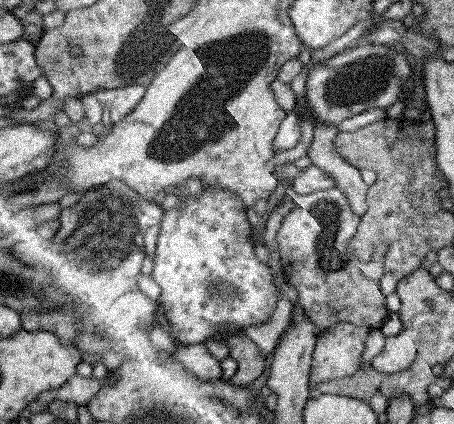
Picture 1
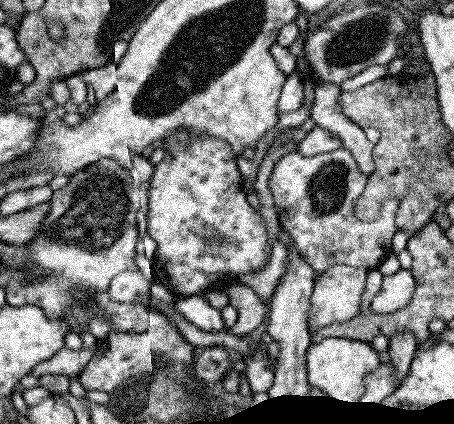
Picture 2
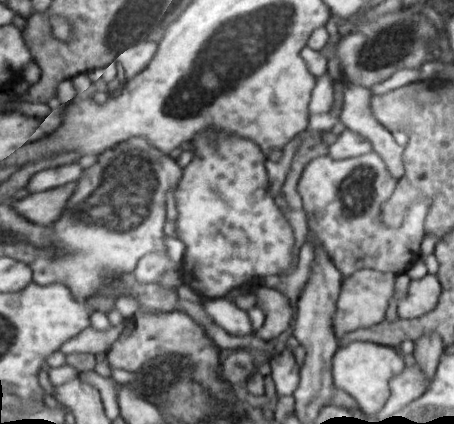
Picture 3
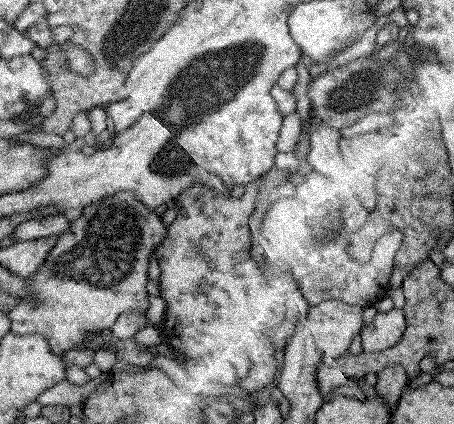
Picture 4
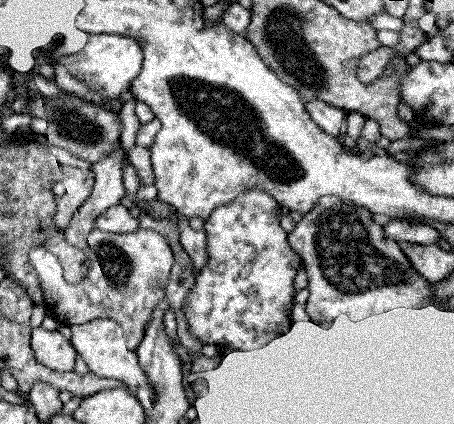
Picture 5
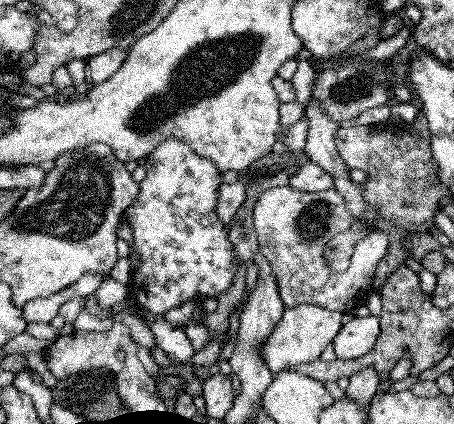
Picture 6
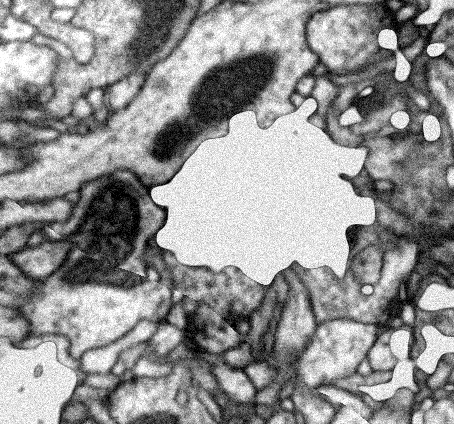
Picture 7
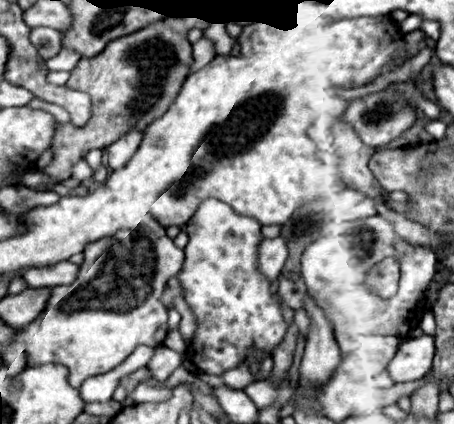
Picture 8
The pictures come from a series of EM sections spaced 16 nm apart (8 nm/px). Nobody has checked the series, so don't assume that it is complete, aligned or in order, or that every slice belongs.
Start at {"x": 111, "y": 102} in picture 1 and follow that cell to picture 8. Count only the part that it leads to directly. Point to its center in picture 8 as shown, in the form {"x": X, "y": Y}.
{"x": 124, "y": 147}

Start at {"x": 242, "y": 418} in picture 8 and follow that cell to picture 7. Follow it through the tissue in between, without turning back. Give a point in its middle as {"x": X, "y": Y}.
{"x": 235, "y": 383}

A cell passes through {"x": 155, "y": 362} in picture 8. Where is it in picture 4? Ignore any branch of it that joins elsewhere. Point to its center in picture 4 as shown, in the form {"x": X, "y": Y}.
{"x": 148, "y": 338}

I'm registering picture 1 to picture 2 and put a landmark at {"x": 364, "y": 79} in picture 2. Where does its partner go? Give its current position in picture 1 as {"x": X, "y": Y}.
{"x": 363, "y": 120}

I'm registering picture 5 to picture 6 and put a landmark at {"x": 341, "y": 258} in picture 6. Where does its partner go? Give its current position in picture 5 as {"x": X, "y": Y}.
{"x": 73, "y": 271}

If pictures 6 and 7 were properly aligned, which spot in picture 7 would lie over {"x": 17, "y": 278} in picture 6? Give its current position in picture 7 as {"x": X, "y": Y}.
{"x": 74, "y": 329}

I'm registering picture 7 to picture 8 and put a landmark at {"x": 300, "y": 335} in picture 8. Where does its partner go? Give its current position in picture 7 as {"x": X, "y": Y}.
{"x": 277, "y": 300}

